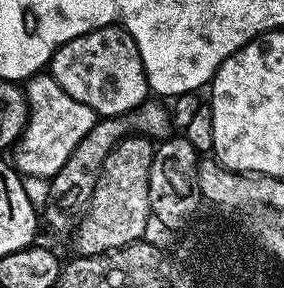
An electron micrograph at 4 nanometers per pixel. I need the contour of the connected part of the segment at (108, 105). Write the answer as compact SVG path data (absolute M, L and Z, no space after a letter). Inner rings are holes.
M121 25L99 27L58 47L49 64L49 74L69 97L89 105L99 117L124 115L149 98L149 80L139 44Z

